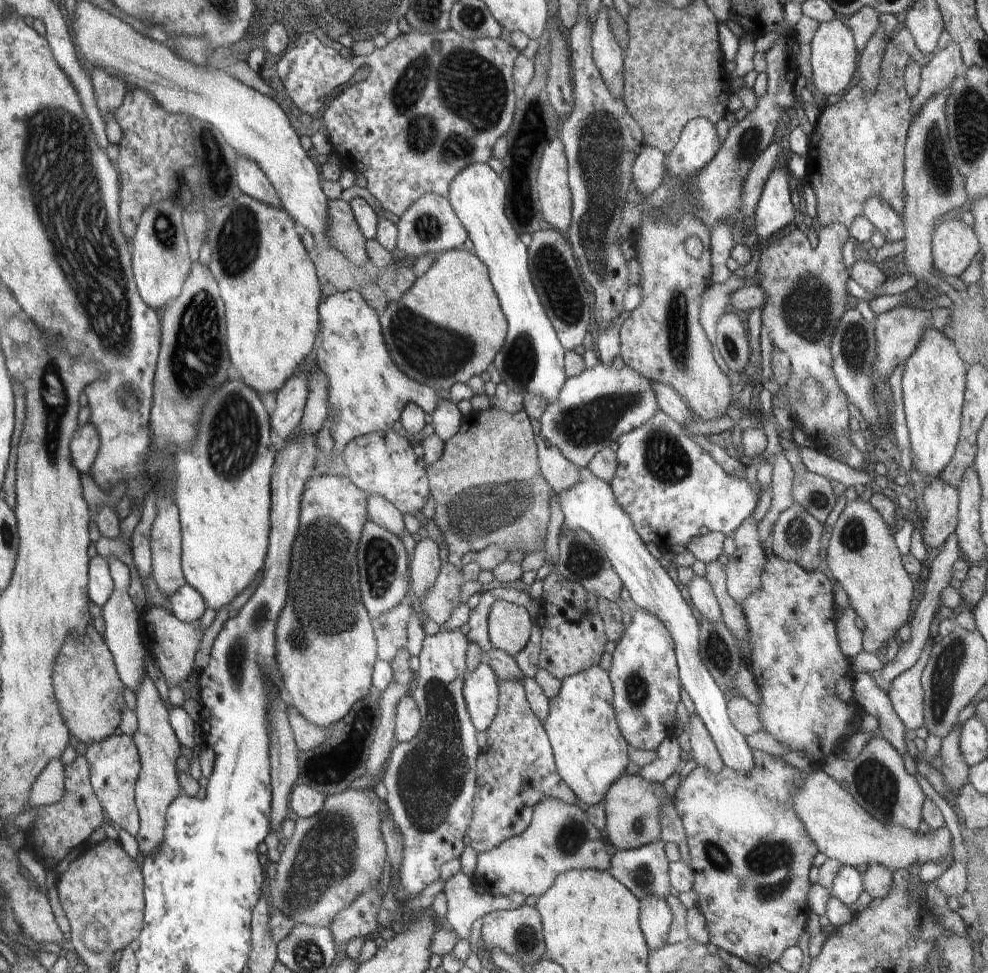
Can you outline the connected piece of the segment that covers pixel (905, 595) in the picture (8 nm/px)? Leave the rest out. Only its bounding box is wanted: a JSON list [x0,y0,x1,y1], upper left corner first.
[827,498,915,654]

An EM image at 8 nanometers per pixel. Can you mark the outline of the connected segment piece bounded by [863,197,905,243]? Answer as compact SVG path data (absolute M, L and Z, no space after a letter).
M870 197L865 201L863 216L882 233L886 243L903 240L905 233L900 216L879 197Z

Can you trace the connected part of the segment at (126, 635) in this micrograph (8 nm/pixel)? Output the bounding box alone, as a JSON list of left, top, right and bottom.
[102,556,146,693]

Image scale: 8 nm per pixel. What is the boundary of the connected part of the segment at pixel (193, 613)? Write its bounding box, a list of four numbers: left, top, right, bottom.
[171,584,207,622]

